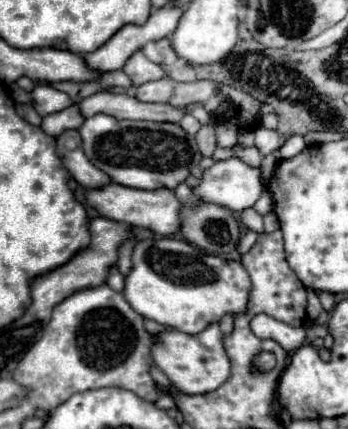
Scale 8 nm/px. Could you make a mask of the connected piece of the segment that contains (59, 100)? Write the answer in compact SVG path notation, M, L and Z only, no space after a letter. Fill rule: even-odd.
M35 86L31 90L31 100L33 100L33 108L37 110L39 116L61 112L73 104L73 100L65 92L57 90L53 86Z

